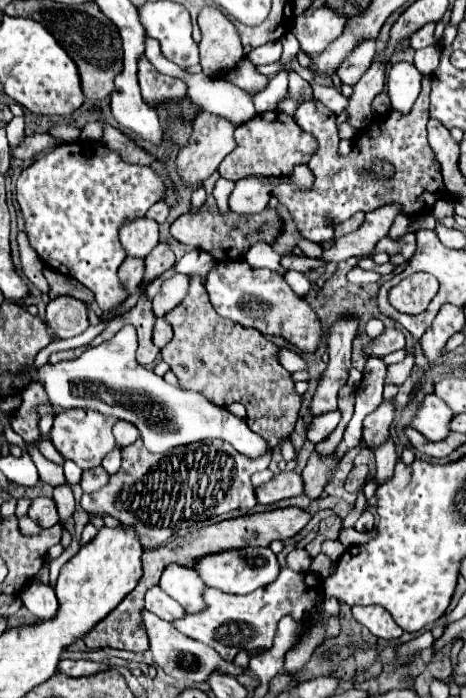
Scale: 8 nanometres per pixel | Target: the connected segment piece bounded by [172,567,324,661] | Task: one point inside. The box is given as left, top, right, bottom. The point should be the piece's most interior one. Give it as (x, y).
(229, 623)

